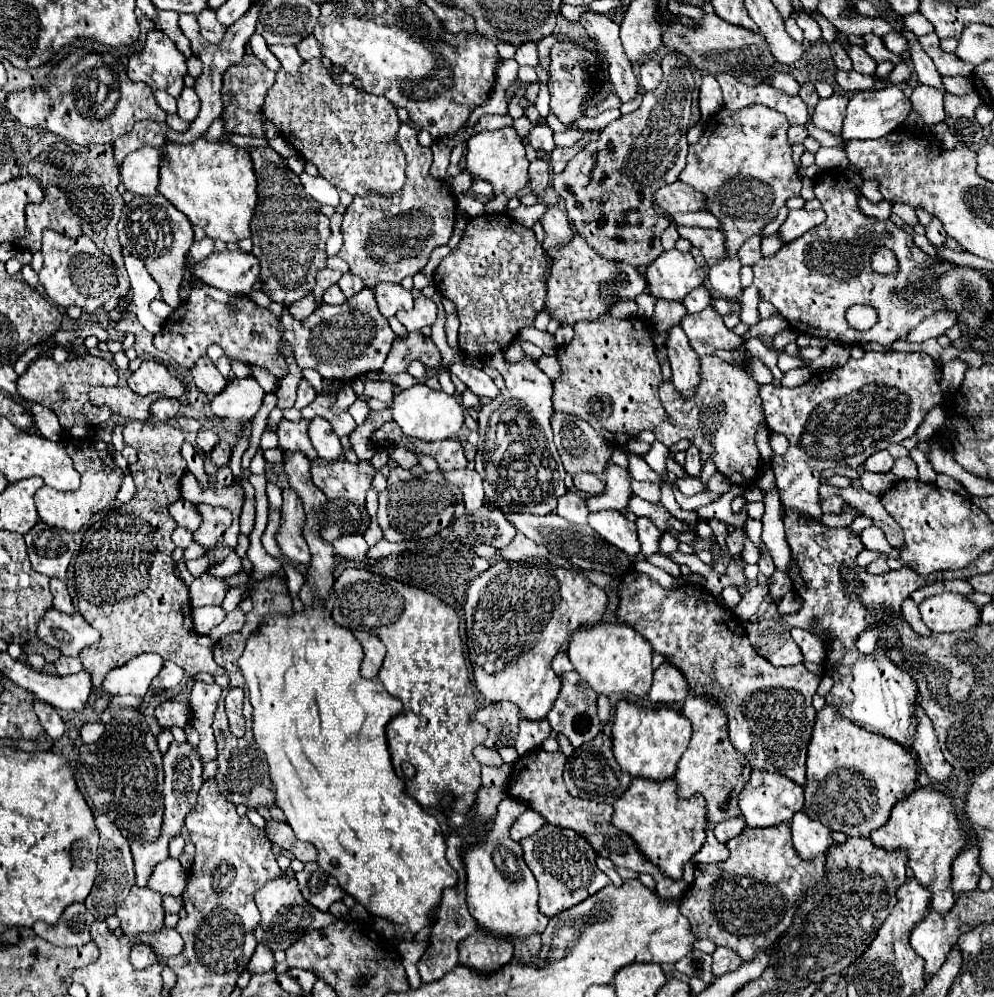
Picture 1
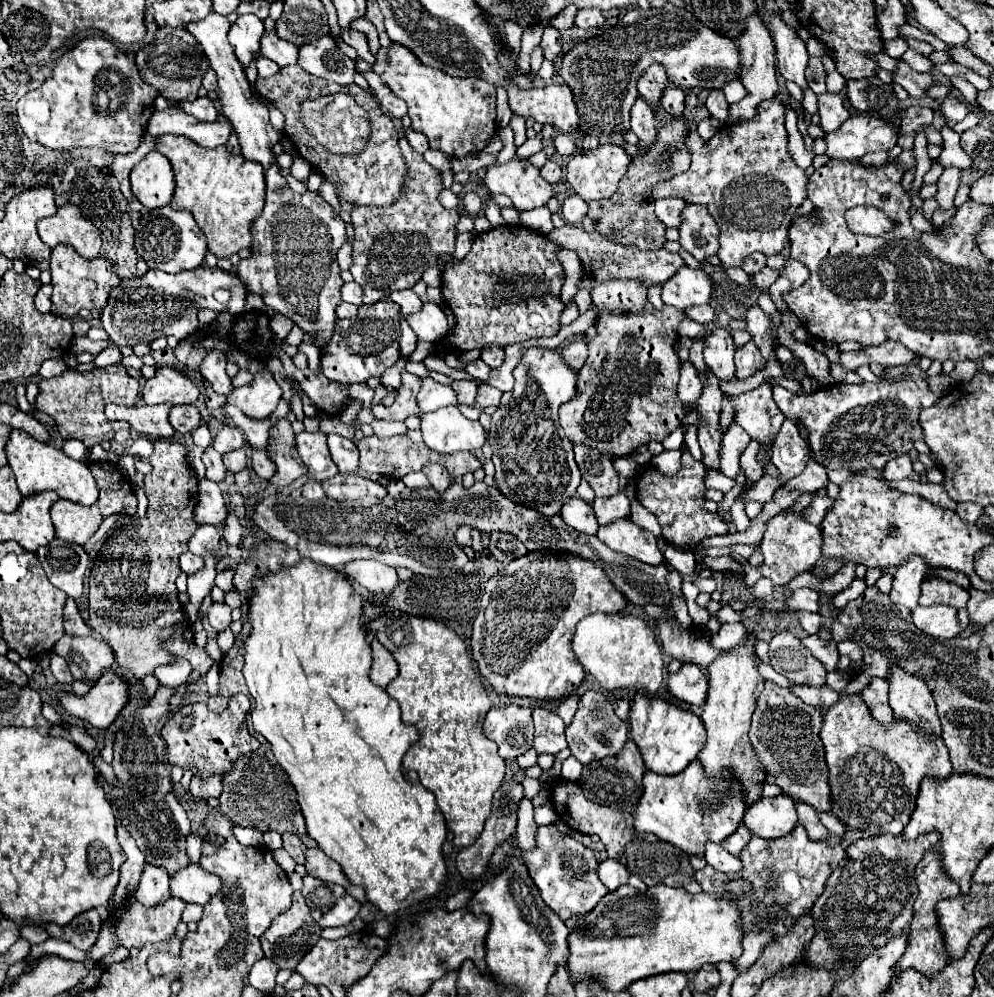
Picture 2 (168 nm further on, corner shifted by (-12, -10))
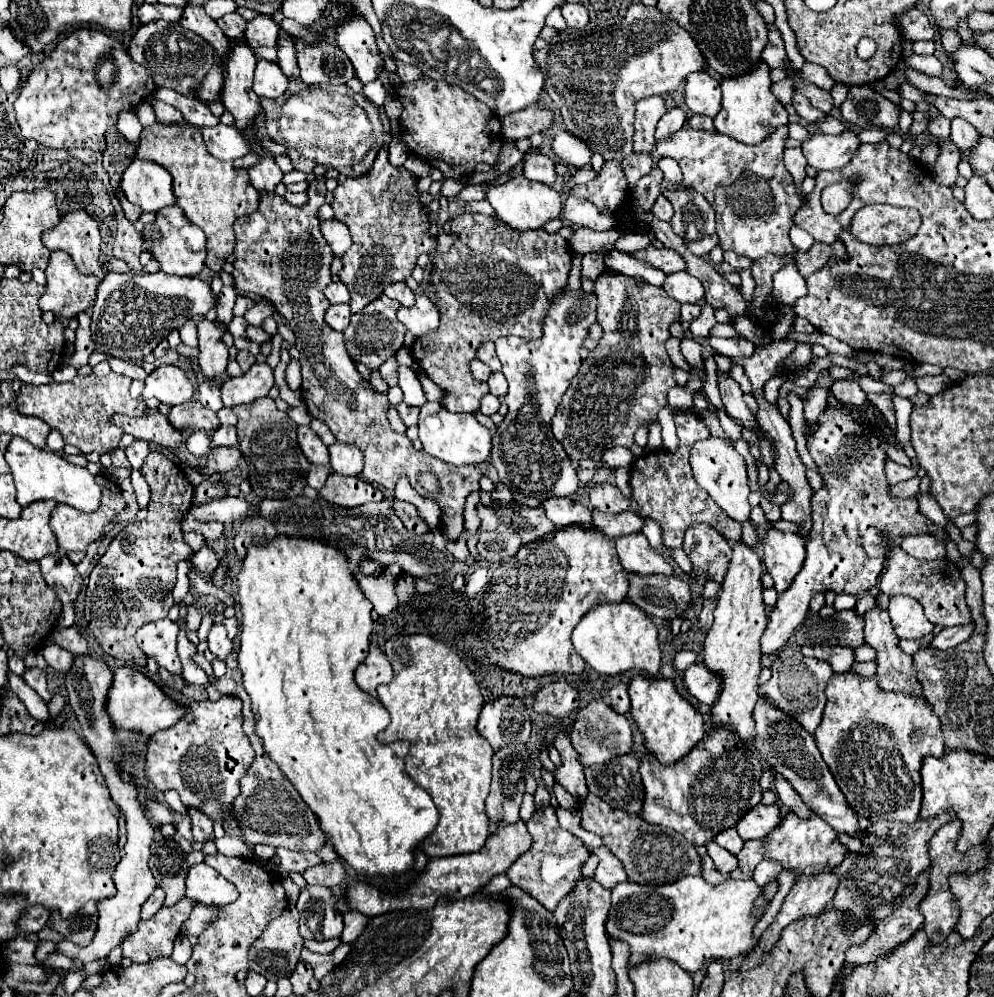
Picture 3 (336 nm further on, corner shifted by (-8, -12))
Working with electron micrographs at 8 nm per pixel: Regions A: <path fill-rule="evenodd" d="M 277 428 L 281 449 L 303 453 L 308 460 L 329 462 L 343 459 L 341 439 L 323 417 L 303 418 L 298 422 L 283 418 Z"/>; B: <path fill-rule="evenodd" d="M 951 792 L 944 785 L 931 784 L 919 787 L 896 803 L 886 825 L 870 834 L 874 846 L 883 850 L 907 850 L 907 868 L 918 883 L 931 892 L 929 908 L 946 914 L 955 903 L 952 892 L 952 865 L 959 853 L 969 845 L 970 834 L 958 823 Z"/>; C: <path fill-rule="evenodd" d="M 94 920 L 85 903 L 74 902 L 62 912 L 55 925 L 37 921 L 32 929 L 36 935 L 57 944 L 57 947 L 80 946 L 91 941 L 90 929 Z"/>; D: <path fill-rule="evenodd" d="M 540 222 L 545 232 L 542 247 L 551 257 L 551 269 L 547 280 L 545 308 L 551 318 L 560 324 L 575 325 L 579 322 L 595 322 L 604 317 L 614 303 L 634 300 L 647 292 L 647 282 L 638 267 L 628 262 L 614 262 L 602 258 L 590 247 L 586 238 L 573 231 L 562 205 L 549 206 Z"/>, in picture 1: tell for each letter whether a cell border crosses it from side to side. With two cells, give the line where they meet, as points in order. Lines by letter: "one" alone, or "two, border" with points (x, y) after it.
A: two, border (310, 420), (307, 432), (318, 458)
B: one
C: one
D: two, border (574, 232), (572, 237), (563, 245), (553, 245), (547, 250)

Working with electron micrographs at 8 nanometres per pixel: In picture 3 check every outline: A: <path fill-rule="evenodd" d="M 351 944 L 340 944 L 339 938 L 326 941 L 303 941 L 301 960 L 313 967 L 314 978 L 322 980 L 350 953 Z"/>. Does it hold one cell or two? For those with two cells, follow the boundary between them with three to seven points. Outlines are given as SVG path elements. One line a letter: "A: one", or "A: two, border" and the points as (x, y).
A: two, border (339, 944), (326, 953), (303, 948)

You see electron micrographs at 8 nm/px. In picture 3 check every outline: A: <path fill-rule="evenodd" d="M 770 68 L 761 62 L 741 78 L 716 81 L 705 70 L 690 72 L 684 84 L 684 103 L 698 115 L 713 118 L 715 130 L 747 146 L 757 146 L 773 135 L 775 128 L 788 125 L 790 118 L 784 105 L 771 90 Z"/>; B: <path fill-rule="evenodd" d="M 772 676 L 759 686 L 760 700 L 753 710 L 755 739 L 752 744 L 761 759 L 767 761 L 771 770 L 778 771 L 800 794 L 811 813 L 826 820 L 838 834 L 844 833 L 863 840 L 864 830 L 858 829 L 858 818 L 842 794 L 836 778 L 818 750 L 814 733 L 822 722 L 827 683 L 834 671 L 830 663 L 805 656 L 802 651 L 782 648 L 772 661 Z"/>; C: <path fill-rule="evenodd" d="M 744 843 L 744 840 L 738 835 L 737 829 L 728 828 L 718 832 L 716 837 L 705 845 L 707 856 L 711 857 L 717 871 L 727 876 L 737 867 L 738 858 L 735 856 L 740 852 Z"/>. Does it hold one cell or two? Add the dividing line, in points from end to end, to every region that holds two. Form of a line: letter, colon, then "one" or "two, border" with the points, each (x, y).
A: two, border (721, 81), (719, 83), (721, 90), (720, 107), (719, 111), (712, 117)
B: two, border (760, 700), (788, 714), (812, 736)
C: two, border (712, 840), (726, 848), (734, 856)

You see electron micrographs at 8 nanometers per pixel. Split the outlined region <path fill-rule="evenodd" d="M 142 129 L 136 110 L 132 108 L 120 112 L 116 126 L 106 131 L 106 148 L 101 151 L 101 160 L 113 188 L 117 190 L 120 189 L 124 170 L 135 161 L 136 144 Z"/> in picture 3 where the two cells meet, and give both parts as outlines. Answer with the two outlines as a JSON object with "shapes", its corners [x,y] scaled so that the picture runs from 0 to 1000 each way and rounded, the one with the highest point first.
{"shapes":[[[[133,108],[131,111],[123,111],[119,114],[119,122],[117,126],[119,132],[129,139],[131,143],[138,144],[144,126],[141,124],[139,117],[137,117],[137,110]]],[[[116,126],[107,131],[106,141],[107,148],[102,151],[102,160],[114,189],[119,191],[125,171],[136,161],[137,145],[126,139]]]]}

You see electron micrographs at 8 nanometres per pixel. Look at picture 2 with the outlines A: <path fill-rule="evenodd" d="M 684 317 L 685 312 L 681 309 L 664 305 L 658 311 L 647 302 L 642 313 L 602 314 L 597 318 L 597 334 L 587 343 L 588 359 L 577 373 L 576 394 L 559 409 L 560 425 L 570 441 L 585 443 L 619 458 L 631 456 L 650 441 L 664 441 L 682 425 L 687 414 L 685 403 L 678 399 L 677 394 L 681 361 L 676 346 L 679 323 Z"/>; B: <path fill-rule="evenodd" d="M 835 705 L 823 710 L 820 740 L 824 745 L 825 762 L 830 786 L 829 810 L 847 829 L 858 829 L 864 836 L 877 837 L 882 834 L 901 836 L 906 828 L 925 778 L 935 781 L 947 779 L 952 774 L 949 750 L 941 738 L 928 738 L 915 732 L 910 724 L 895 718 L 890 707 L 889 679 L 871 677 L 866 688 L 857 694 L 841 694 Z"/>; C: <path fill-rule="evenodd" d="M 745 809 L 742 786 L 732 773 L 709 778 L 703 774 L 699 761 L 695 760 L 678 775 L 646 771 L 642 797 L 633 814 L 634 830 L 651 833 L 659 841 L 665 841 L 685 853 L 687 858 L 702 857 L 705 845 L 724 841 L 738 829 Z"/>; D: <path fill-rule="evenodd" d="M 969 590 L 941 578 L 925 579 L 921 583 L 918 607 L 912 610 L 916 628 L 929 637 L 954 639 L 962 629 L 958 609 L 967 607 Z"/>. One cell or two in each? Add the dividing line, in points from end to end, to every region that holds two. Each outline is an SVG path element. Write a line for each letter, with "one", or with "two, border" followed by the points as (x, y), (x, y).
A: one
B: two, border (856, 694), (865, 702), (870, 715), (879, 723), (888, 725), (895, 718)
C: one
D: two, border (919, 606), (942, 603), (950, 604), (957, 610)

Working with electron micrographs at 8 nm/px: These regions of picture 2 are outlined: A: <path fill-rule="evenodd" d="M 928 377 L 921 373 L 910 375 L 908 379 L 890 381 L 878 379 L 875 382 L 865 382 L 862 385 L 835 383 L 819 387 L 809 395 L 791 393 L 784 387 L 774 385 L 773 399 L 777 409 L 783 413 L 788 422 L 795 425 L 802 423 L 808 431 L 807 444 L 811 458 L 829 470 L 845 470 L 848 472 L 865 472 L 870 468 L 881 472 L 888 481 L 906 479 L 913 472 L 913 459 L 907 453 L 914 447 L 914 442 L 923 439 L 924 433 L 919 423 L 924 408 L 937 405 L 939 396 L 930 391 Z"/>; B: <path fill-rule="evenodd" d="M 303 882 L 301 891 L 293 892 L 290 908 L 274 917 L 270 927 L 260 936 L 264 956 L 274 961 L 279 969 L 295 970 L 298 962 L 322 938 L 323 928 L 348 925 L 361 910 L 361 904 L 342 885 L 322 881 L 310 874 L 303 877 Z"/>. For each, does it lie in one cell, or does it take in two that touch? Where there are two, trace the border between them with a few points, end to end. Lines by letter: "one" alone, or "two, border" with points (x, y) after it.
A: two, border (906, 454), (904, 453), (890, 460), (881, 471)
B: two, border (301, 891), (311, 916), (322, 928)

